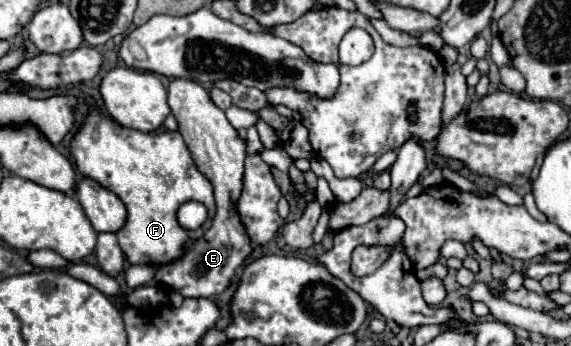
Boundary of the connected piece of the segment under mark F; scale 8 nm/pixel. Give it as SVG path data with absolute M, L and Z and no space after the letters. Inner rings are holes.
M88 97L86 103L88 103L88 117L82 123L80 131L76 131L76 135L72 137L70 153L72 153L74 163L76 163L76 167L78 167L78 171L82 175L98 181L102 187L106 187L112 193L116 193L120 197L120 201L126 205L126 211L128 211L126 223L116 233L122 253L126 255L130 265L142 265L144 263L144 265L160 267L160 265L176 261L176 257L184 255L184 245L188 241L200 239L212 225L212 219L216 215L212 183L196 169L196 163L194 163L192 155L190 155L190 149L186 147L186 143L184 143L184 139L182 139L182 135L178 131L162 129L162 131L156 131L156 133L142 133L142 131L126 129L126 127L118 125L116 121L104 117L92 97ZM186 201L200 201L208 209L206 223L196 231L182 229L178 225L178 221L176 221L176 211Z

